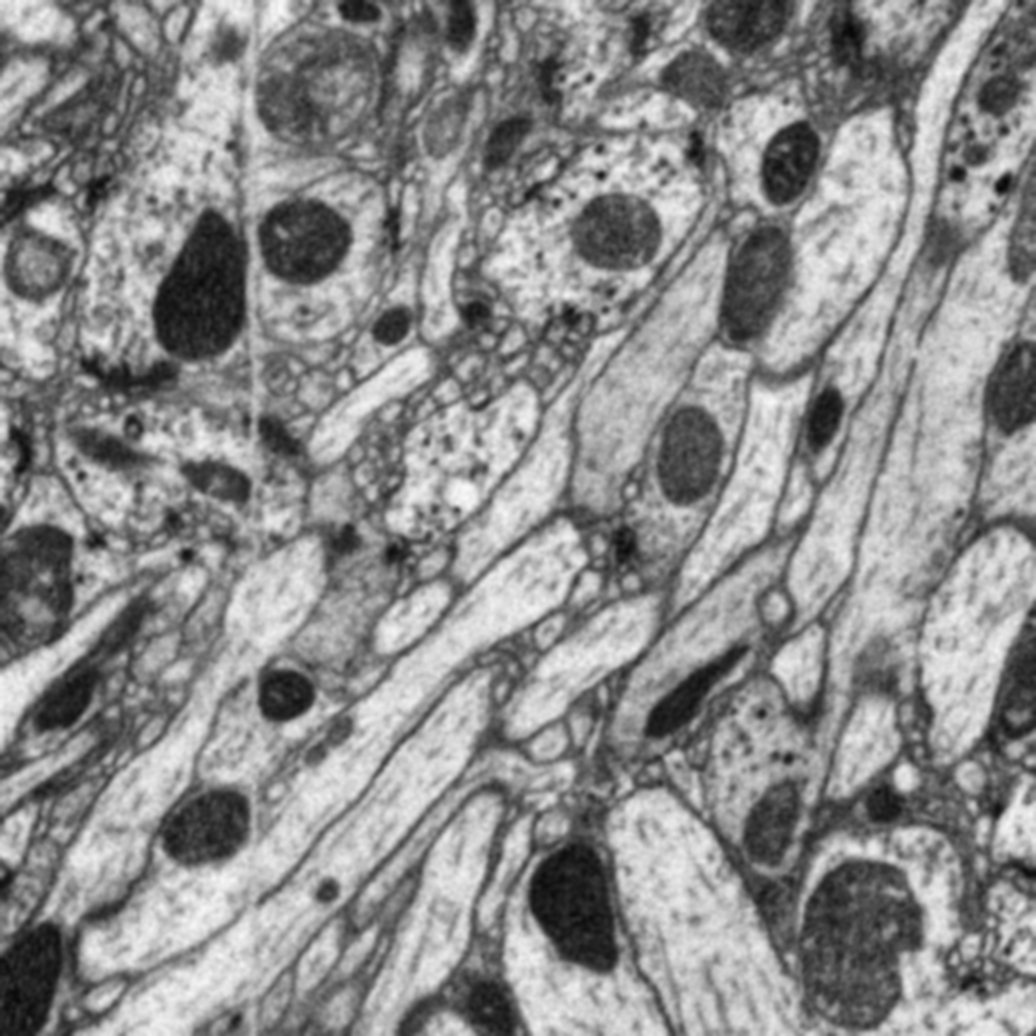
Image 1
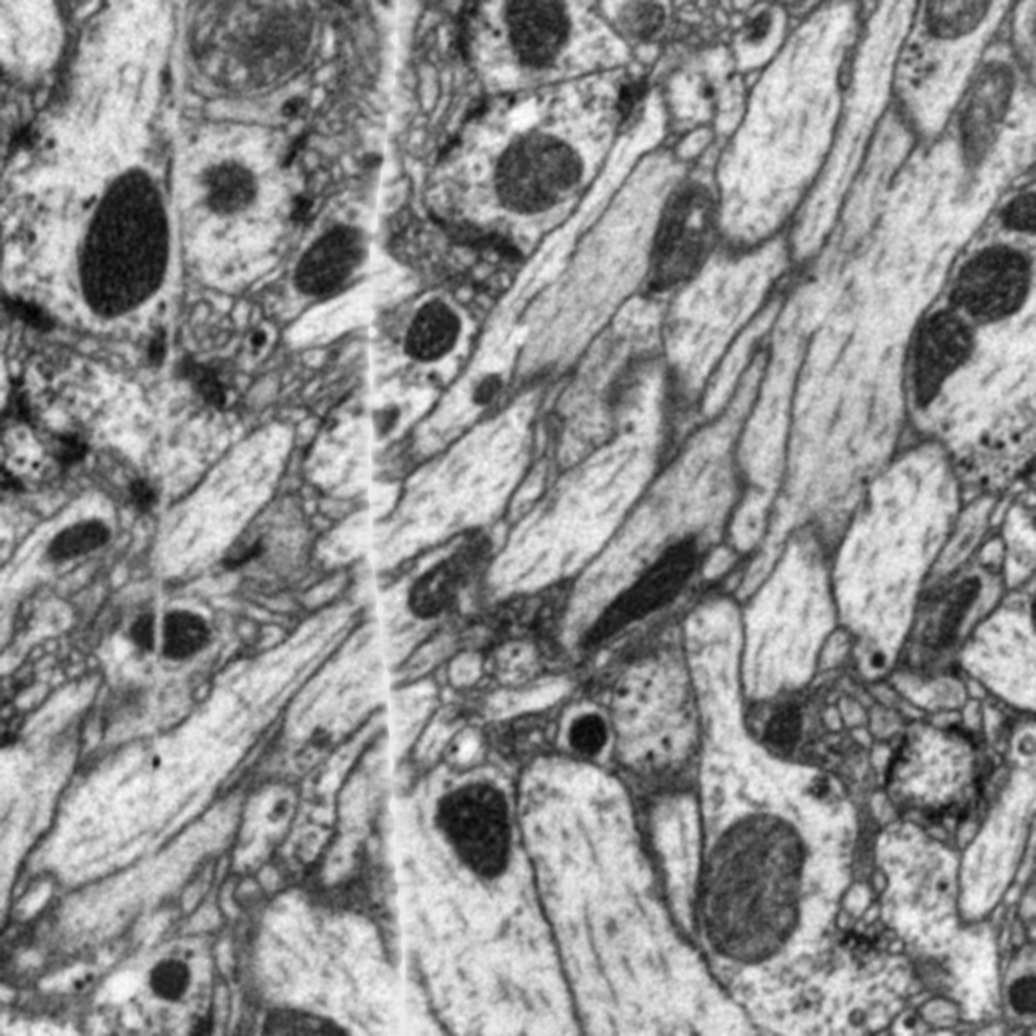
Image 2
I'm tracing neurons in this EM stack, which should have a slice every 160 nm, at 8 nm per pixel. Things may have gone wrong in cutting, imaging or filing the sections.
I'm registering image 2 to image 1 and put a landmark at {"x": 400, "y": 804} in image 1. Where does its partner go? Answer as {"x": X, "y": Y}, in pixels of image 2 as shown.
{"x": 300, "y": 752}

